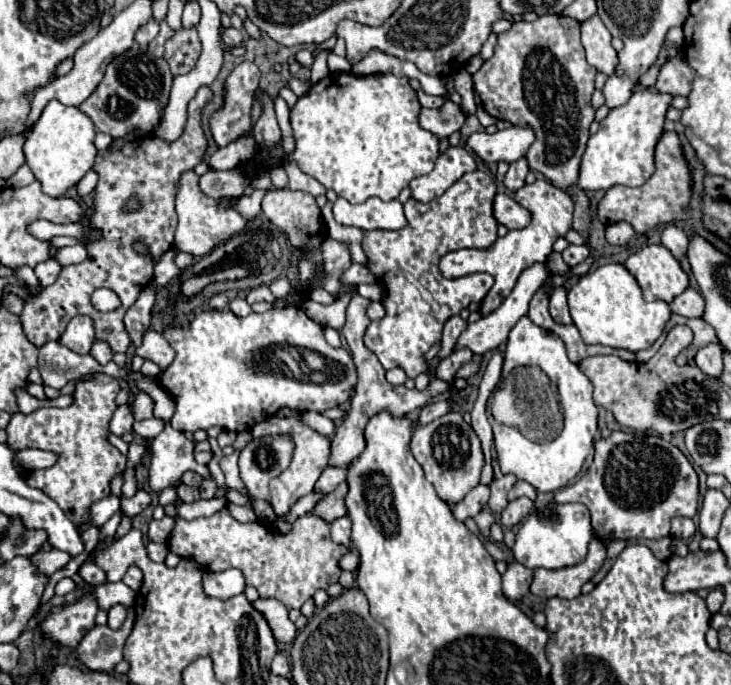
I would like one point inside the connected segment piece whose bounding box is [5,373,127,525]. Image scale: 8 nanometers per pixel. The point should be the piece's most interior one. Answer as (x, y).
(86, 463)

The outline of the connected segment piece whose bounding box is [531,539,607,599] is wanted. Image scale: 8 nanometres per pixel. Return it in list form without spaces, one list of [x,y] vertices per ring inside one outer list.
[[[593,539],[589,543],[587,557],[573,565],[573,567],[563,567],[563,569],[535,569],[535,577],[531,583],[531,593],[539,597],[565,597],[573,599],[581,593],[581,585],[589,581],[597,569],[605,561],[605,545],[599,539]]]

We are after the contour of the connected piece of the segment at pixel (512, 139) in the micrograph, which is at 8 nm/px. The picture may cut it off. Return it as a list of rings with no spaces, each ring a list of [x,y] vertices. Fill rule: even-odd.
[[[509,127],[493,135],[473,133],[467,143],[485,163],[513,163],[527,155],[533,139],[535,131],[531,127]]]

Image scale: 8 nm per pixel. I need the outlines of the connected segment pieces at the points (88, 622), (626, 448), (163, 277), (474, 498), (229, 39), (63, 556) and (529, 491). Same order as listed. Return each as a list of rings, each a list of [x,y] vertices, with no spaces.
[[[87,595],[73,605],[53,609],[45,617],[41,631],[65,647],[77,647],[79,641],[95,627],[97,609],[95,597]]]
[[[613,431],[607,439],[595,443],[595,461],[573,485],[555,493],[555,503],[583,503],[591,513],[595,537],[609,539],[661,539],[669,535],[673,517],[693,517],[699,505],[699,479],[689,459],[671,443],[657,435]]]
[[[173,249],[161,253],[159,257],[151,257],[155,263],[155,283],[167,285],[173,279],[173,273],[179,273],[179,267],[175,265],[175,253]]]
[[[477,485],[475,489],[471,489],[463,501],[459,501],[455,507],[453,507],[453,517],[457,521],[465,521],[467,517],[475,517],[481,507],[485,507],[489,501],[489,487],[485,485]]]
[[[235,27],[221,29],[221,41],[223,41],[227,47],[235,47],[235,45],[241,45],[243,35],[241,35],[241,31],[237,31]]]
[[[51,549],[51,551],[37,551],[33,557],[29,557],[31,563],[37,567],[37,573],[39,575],[53,575],[57,569],[65,567],[71,557],[63,551],[57,551],[57,549]]]
[[[517,481],[517,483],[513,485],[513,489],[509,491],[507,499],[509,499],[509,501],[513,501],[513,499],[517,499],[517,497],[523,497],[523,495],[527,495],[527,497],[535,499],[537,491],[535,491],[535,489],[533,489],[529,483],[525,483],[525,481]]]

